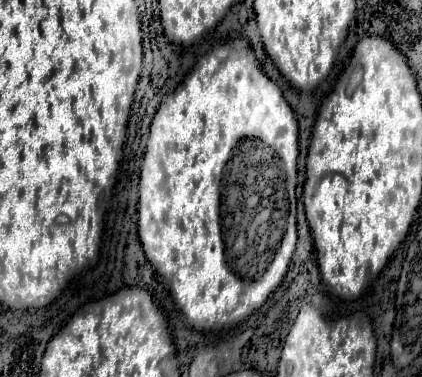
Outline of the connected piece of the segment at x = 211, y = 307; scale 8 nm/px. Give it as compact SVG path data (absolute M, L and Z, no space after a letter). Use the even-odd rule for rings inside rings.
M232 39L228 43L222 43L214 47L210 53L206 53L204 57L200 57L192 73L184 79L184 83L172 95L168 95L160 105L160 109L156 111L150 125L150 137L148 137L142 173L140 173L138 235L140 235L144 255L152 263L162 283L168 287L174 303L184 313L188 325L194 327L196 331L220 331L220 329L236 327L238 323L246 321L258 307L262 307L264 301L270 297L270 293L282 283L290 259L294 255L296 237L298 237L296 235L296 177L298 177L296 161L298 161L298 125L294 113L286 103L280 87L260 71L256 57L244 39Z

